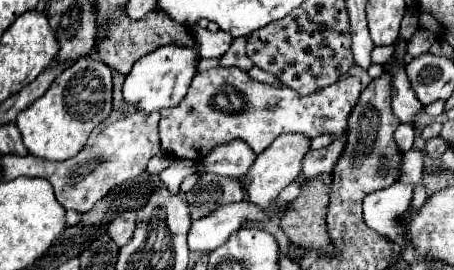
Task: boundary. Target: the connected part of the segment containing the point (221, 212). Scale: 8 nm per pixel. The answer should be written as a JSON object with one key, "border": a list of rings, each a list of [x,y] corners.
{"border":[[[241,201],[235,205],[227,205],[223,209],[217,209],[215,213],[209,213],[207,217],[193,221],[189,229],[189,249],[193,251],[213,251],[215,247],[223,245],[235,231],[241,229],[241,225],[249,221],[265,221],[265,219],[277,219],[287,211],[289,203],[277,205],[275,201],[263,209],[251,201]]]}

